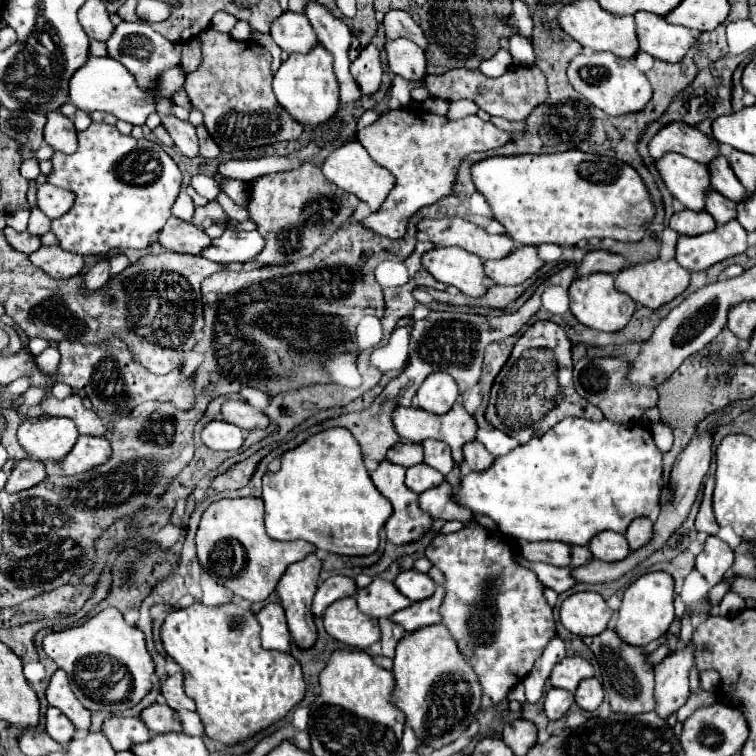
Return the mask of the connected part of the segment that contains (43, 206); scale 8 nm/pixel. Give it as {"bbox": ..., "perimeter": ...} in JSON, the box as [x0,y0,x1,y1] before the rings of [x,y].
{"bbox":[38,182,76,220],"perimeter":[[[48,182],[38,188],[38,208],[52,220],[64,216],[76,200],[72,190],[60,190],[58,186],[50,186]]]}

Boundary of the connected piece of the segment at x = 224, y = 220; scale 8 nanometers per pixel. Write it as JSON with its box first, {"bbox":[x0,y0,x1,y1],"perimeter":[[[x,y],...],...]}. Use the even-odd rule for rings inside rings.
{"bbox":[192,202,228,226],"perimeter":[[[208,202],[206,206],[196,208],[194,218],[192,218],[194,224],[200,226],[200,222],[202,222],[204,218],[210,218],[210,220],[214,220],[214,222],[220,224],[220,226],[226,226],[226,224],[228,224],[228,216],[226,216],[226,212],[222,210],[222,206],[220,206],[218,202]]]}

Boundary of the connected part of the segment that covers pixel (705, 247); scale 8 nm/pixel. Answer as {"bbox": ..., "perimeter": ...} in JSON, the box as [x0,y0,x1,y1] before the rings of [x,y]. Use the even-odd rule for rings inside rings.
{"bbox":[676,220,748,272],"perimeter":[[[738,220],[728,222],[726,226],[716,226],[712,232],[706,232],[706,234],[700,234],[700,236],[680,236],[678,246],[676,246],[676,262],[682,268],[686,268],[688,272],[708,270],[710,266],[714,266],[718,262],[724,262],[724,260],[728,260],[732,256],[742,254],[748,248],[746,238],[748,238],[748,234],[738,224]]]}

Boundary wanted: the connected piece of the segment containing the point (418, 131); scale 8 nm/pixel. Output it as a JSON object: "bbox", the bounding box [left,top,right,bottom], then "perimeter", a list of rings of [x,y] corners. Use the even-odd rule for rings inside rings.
{"bbox":[360,108,510,240],"perimeter":[[[408,108],[386,112],[378,122],[360,130],[360,144],[368,150],[374,162],[394,174],[396,186],[382,208],[360,220],[360,224],[390,240],[404,238],[408,220],[422,206],[436,204],[440,198],[452,194],[458,168],[468,154],[498,148],[510,140],[510,132],[498,130],[492,122],[482,122],[478,116],[468,116],[454,122],[444,116]]]}

